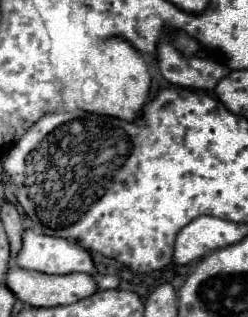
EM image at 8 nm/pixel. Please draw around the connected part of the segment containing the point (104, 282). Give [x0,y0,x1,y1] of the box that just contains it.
[95,274,119,292]

